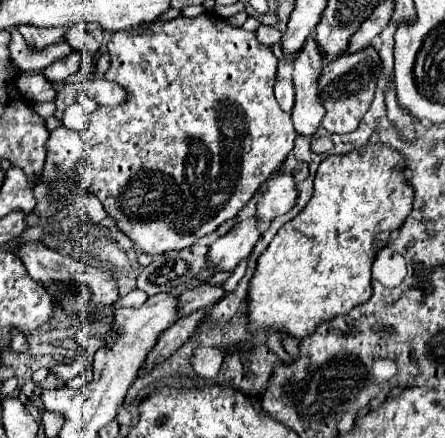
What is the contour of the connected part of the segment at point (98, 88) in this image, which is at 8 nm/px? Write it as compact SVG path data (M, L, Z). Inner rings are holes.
M92 79L86 83L88 95L100 105L118 105L126 101L126 91L118 87L118 83L110 83L106 79Z

